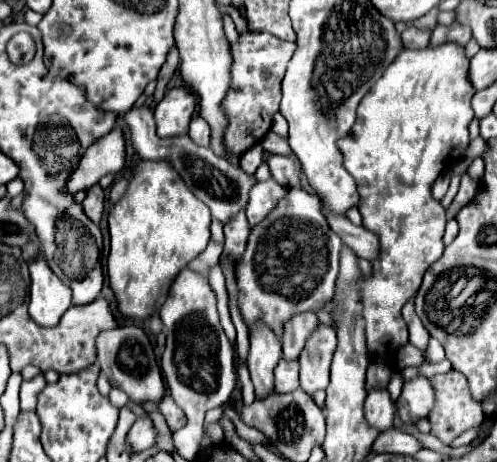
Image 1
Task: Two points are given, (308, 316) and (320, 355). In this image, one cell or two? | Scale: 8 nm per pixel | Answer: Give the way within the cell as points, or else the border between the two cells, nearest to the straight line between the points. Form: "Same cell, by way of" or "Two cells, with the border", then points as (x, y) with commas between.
Two cells, with the border (298, 360), (307, 339), (320, 322)

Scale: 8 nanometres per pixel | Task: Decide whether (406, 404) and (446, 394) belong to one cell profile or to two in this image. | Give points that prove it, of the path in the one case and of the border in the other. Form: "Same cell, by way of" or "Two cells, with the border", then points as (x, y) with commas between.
Two cells, with the border (428, 418), (429, 415), (432, 413), (432, 410), (436, 408), (435, 388), (432, 386), (430, 379)

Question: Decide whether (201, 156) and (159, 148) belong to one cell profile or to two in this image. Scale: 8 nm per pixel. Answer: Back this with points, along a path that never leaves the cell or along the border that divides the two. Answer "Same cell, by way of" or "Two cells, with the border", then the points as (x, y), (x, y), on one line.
Same cell, by way of (180, 152)

